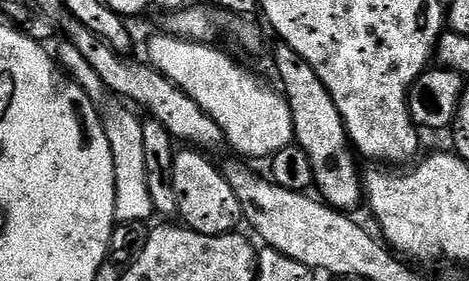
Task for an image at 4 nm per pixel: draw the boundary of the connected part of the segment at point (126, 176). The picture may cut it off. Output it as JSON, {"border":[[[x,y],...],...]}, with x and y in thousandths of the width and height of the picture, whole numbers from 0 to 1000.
{"border":[[[145,146],[117,174],[117,210],[132,249],[188,338],[209,395],[220,438],[222,477],[237,509],[237,552],[245,580],[245,790],[311,794],[328,783],[322,680],[313,665],[313,580],[307,577],[303,420],[249,335],[235,327],[194,224],[168,192],[164,171]]]}

